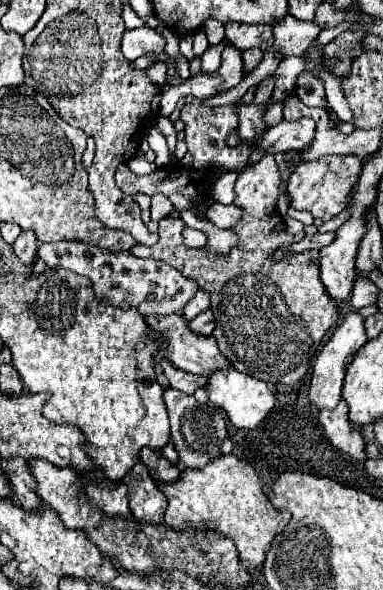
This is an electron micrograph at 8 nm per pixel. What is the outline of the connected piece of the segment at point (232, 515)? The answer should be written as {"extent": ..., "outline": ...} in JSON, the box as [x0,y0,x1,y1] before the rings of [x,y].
{"extent":[159,454,283,568],"outline":[[[235,454],[211,458],[203,468],[187,468],[175,482],[159,482],[159,490],[167,496],[163,518],[169,526],[183,528],[185,522],[193,522],[197,526],[205,524],[207,528],[217,528],[233,540],[239,560],[255,568],[263,566],[263,558],[273,536],[283,530],[281,512],[265,498],[259,476],[249,462],[239,460]]]}

